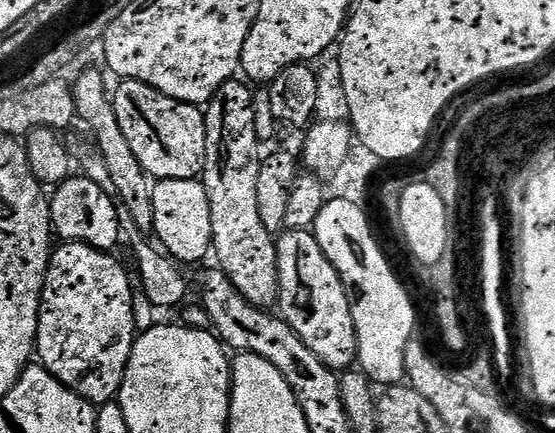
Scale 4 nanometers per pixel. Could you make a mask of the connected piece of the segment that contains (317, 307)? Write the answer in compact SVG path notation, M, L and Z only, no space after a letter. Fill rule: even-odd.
M286 230L277 244L280 317L331 370L342 372L353 367L358 357L356 328L350 311L350 296L336 268L332 268L310 230Z

